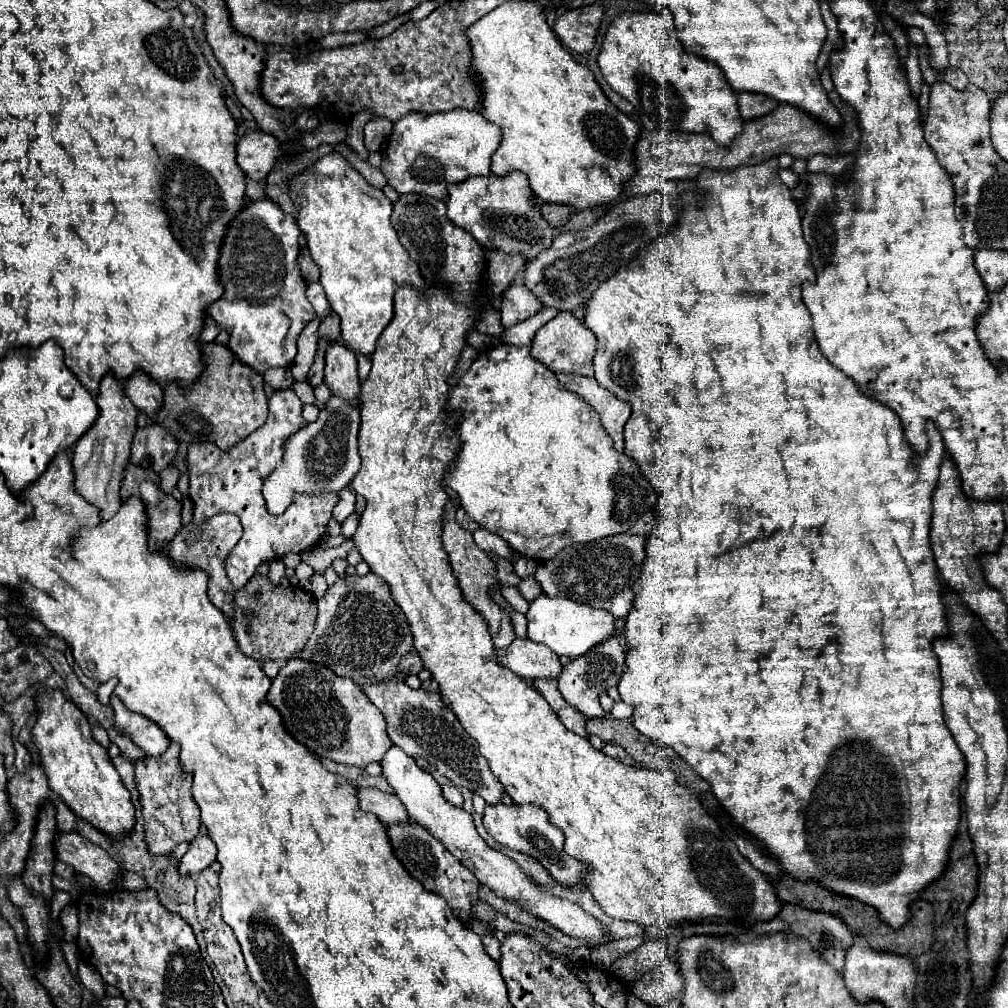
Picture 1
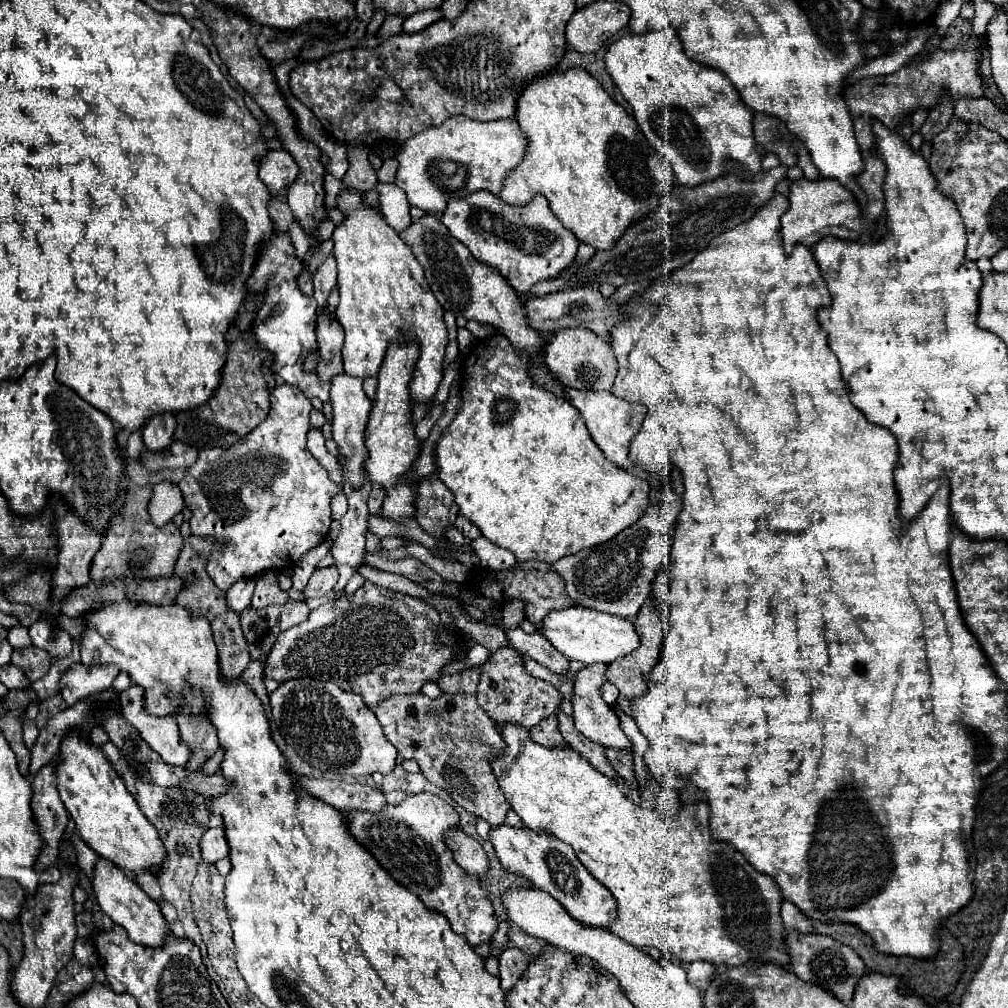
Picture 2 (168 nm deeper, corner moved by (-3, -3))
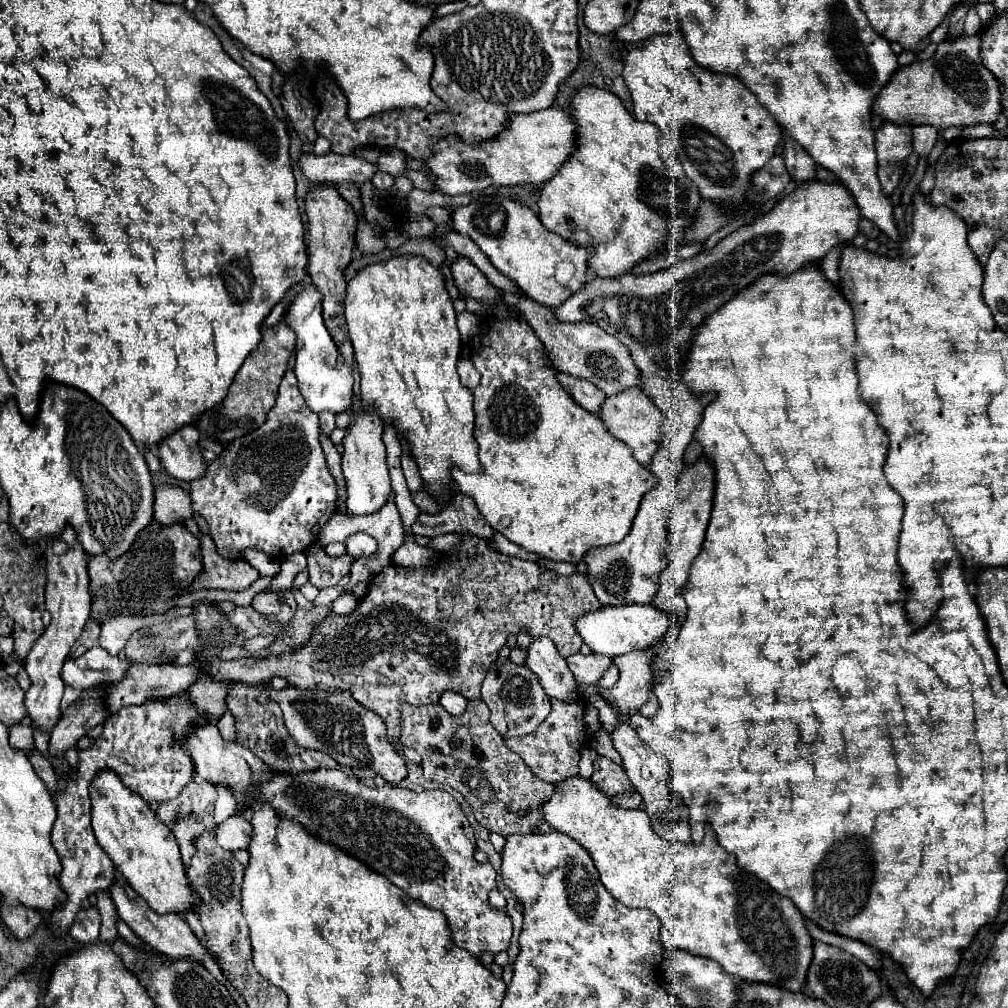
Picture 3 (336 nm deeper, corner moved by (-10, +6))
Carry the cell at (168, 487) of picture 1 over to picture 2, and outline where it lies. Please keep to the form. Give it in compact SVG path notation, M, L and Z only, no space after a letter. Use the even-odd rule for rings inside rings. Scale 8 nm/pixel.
M160 481L154 485L154 493L150 499L150 515L152 521L162 527L184 507L184 499L180 487L172 481Z

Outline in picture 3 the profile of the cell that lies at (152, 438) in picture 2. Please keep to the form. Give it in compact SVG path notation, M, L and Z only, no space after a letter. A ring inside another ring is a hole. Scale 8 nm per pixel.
M185 426L159 444L159 458L167 474L183 482L193 482L205 474L207 462L201 458L197 440L199 432Z

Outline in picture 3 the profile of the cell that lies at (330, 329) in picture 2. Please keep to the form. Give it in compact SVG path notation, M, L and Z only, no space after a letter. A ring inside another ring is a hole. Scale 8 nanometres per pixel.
M315 186L309 190L305 200L305 210L309 216L309 238L307 238L307 250L309 250L309 266L307 272L313 280L313 286L323 294L323 320L327 324L329 334L333 336L335 344L341 350L341 360L349 366L355 364L353 360L353 348L349 342L349 332L345 326L345 312L343 312L343 300L345 300L345 268L353 260L353 248L355 248L355 232L357 232L357 216L349 202L345 202L339 192L331 186Z

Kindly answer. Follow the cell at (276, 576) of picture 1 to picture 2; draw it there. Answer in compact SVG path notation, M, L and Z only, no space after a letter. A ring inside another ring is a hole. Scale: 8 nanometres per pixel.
M266 569L256 577L256 591L252 597L252 607L262 609L266 605L282 605L288 601L286 591L280 589L278 571Z

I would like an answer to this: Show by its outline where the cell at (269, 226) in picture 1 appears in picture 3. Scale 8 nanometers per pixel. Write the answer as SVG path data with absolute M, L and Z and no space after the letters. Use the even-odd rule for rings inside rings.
M307 286L303 292L295 296L295 300L289 304L289 310L283 320L293 332L297 334L297 358L295 358L295 374L299 380L299 390L305 398L305 404L321 414L323 410L329 410L331 414L341 414L351 408L351 386L353 386L353 374L351 368L343 366L339 360L337 344L333 342L331 334L327 332L327 326L321 316L321 294L315 290L315 286Z

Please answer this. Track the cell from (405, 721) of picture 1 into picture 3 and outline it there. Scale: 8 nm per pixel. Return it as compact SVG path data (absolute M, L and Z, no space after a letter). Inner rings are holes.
M469 702L467 710L461 716L451 716L441 704L421 708L403 706L401 716L403 722L399 740L403 746L409 746L423 756L421 766L425 778L457 790L471 804L471 812L483 828L487 828L489 832L497 832L501 836L511 836L511 834L531 834L535 826L545 822L541 806L551 798L555 786L535 778L533 772L529 772L529 768L525 766L525 762L505 746L503 736L489 722L489 708L485 706L485 702Z

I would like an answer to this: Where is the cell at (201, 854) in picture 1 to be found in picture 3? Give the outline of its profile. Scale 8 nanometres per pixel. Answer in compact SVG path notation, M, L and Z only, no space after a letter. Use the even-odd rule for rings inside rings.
M233 814L223 824L217 826L217 842L225 850L231 850L231 852L249 848L251 834L253 834L251 822L245 816L241 816L241 814Z

